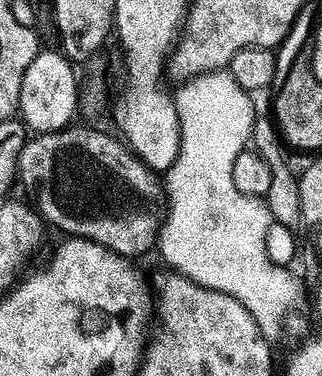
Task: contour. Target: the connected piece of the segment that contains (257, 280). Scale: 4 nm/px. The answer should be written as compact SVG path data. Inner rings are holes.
M221 69L201 73L191 78L188 83L186 87L181 89L178 97L175 96L174 99L176 109L180 112L180 152L166 172L166 203L170 210L167 212L164 226L160 228L158 252L160 251L161 257L172 266L169 268L171 268L173 272L184 275L187 279L192 279L198 285L209 287L210 289L221 291L230 297L234 297L234 301L241 303L246 309L246 313L250 313L250 317L254 317L254 321L258 325L260 335L265 343L276 345L276 342L278 342L291 327L299 325L300 318L304 315L304 287L288 272L289 268L285 266L285 264L275 263L268 256L266 251L266 233L274 221L271 213L268 211L268 204L259 195L238 193L238 185L234 185L234 157L238 157L238 153L242 153L249 146L253 127L258 116L258 109L252 104L253 96L241 88L238 85L238 81L236 81L227 70Z

